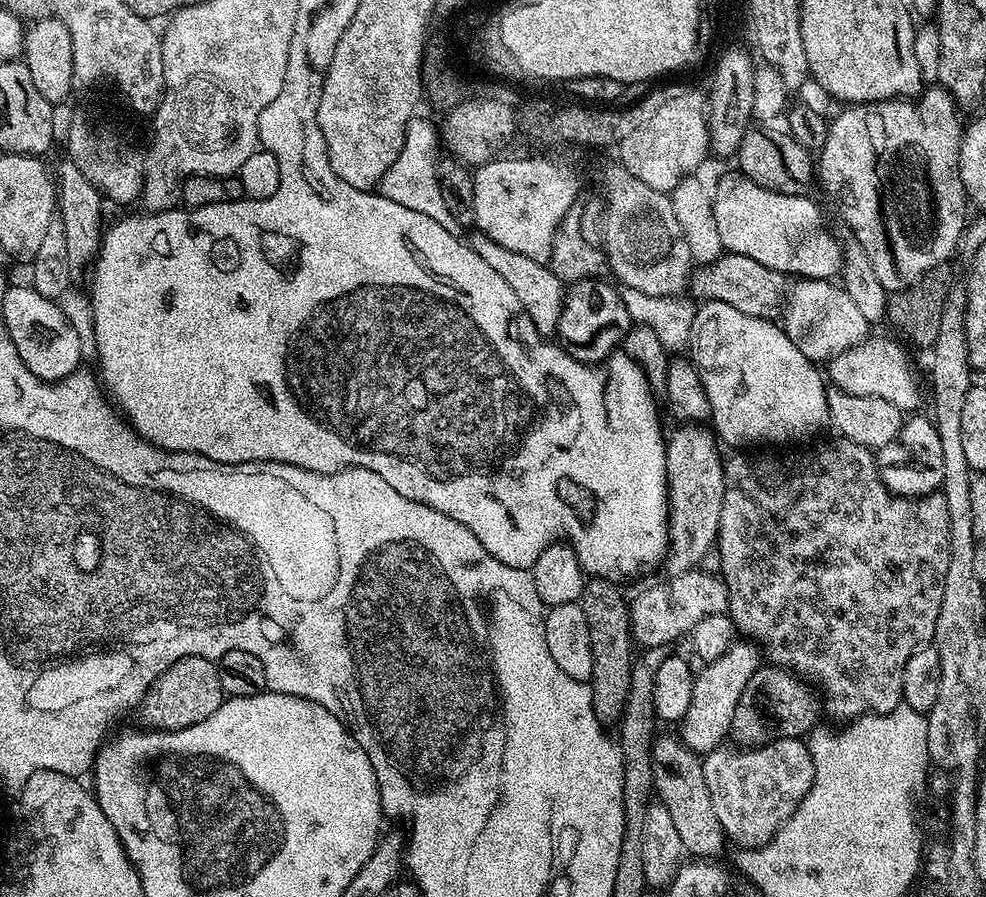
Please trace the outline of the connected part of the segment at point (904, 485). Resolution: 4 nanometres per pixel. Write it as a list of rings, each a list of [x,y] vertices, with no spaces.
[[[920,415],[907,417],[899,434],[876,452],[880,480],[892,493],[898,493],[900,496],[927,496],[943,485],[942,444],[937,428],[929,417]]]

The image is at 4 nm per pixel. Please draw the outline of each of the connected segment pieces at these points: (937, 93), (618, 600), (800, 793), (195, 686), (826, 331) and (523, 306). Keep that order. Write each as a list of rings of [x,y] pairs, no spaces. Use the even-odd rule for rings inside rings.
[[[939,86],[928,87],[918,98],[920,109],[906,98],[898,100],[881,100],[874,104],[851,105],[854,112],[876,112],[875,116],[880,116],[880,141],[877,151],[877,174],[879,184],[884,183],[884,164],[888,164],[888,152],[900,144],[900,148],[912,148],[916,144],[918,149],[930,158],[932,172],[934,174],[948,174],[958,170],[958,154],[960,153],[961,138],[963,136],[964,122],[961,122],[958,105],[953,102],[953,98],[944,88]]]
[[[588,578],[578,601],[583,617],[586,618],[586,630],[590,638],[592,655],[592,709],[600,719],[601,725],[615,725],[624,711],[624,695],[630,690],[630,674],[634,663],[634,641],[628,627],[629,601],[619,592],[611,580]]]
[[[797,738],[794,740],[769,740],[766,744],[753,747],[751,750],[736,750],[732,756],[732,752],[728,749],[728,746],[721,746],[714,751],[707,753],[703,757],[704,762],[704,773],[706,774],[706,787],[710,789],[710,802],[714,802],[714,814],[718,814],[718,822],[722,826],[725,837],[729,841],[732,840],[736,844],[741,844],[741,849],[751,850],[753,848],[760,848],[763,844],[769,844],[772,839],[776,836],[776,831],[781,828],[783,824],[789,820],[794,814],[794,810],[798,810],[798,806],[802,802],[802,798],[806,798],[806,794],[810,790],[810,786],[814,782],[814,774],[816,773],[816,767],[812,761],[812,756],[808,753],[807,743],[803,739]]]
[[[187,656],[170,666],[148,688],[146,695],[139,697],[140,720],[145,729],[161,732],[177,732],[198,722],[206,722],[214,710],[223,704],[226,693],[220,681],[220,669],[213,661],[201,656]]]
[[[800,278],[793,284],[796,285],[793,288],[791,285],[782,309],[782,327],[808,360],[827,362],[869,339],[870,321],[862,318],[858,306],[854,306],[850,294],[846,294],[839,283]]]
[[[473,231],[470,247],[476,251],[478,258],[490,266],[501,278],[506,281],[506,286],[516,295],[516,302],[521,313],[524,312],[532,319],[532,324],[537,328],[539,335],[544,338],[557,331],[560,326],[560,313],[564,311],[564,297],[566,288],[561,280],[553,274],[547,263],[532,258],[526,258],[522,254],[514,254],[512,250],[506,250],[491,240],[485,232]]]

